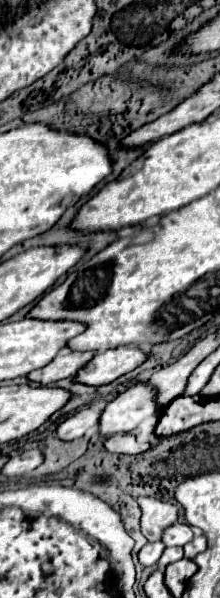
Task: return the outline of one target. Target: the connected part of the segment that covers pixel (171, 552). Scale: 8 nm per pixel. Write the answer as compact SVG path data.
M166 547L166 549L164 549L164 553L162 553L162 557L160 557L160 561L158 561L158 567L160 567L160 569L164 569L166 565L170 565L170 563L174 563L174 561L182 559L182 557L184 557L182 547Z

